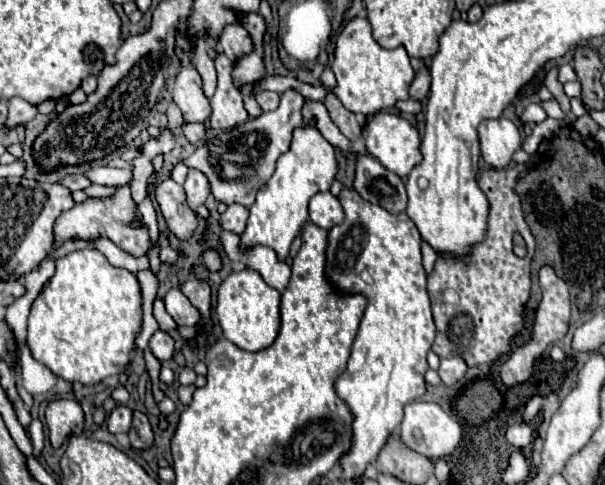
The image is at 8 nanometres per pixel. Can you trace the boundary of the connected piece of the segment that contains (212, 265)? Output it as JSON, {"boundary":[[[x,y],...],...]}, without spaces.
{"boundary":[[[206,248],[206,250],[204,250],[202,262],[204,262],[204,266],[206,266],[210,272],[218,272],[218,270],[222,268],[220,254],[218,254],[218,250],[214,250],[214,248]]]}

